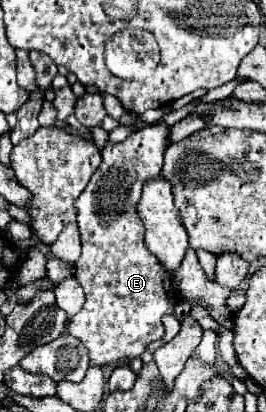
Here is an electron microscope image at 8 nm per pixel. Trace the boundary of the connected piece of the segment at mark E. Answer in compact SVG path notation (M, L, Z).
M145 126L119 144L107 142L101 150L101 166L75 200L83 244L81 258L75 264L75 278L83 286L87 302L83 310L71 318L67 330L83 340L89 350L89 366L127 364L139 358L145 344L165 334L163 316L175 314L177 294L171 288L171 276L145 248L145 228L137 216L143 184L161 172L163 152L169 144L167 134L167 126Z

